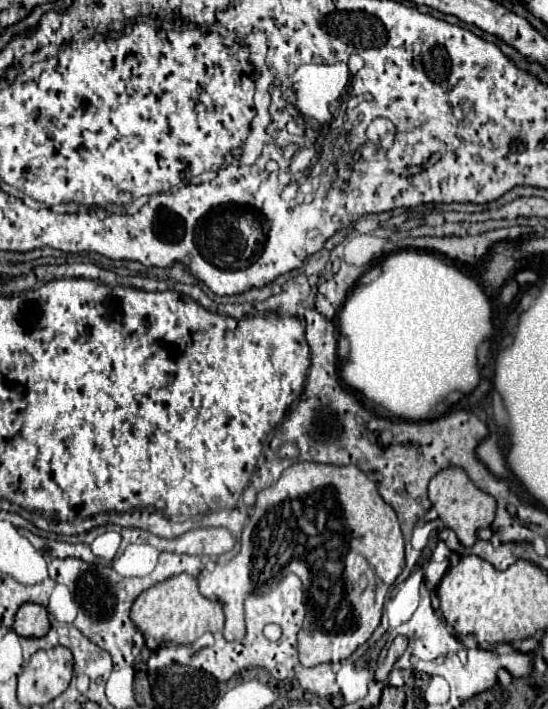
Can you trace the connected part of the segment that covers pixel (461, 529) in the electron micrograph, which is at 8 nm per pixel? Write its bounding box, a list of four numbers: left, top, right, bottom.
[429,467,495,547]

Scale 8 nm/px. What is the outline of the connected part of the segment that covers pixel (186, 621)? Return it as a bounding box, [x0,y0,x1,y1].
[131,573,225,645]

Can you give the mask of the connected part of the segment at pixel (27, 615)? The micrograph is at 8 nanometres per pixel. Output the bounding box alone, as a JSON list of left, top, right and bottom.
[13,603,49,637]

